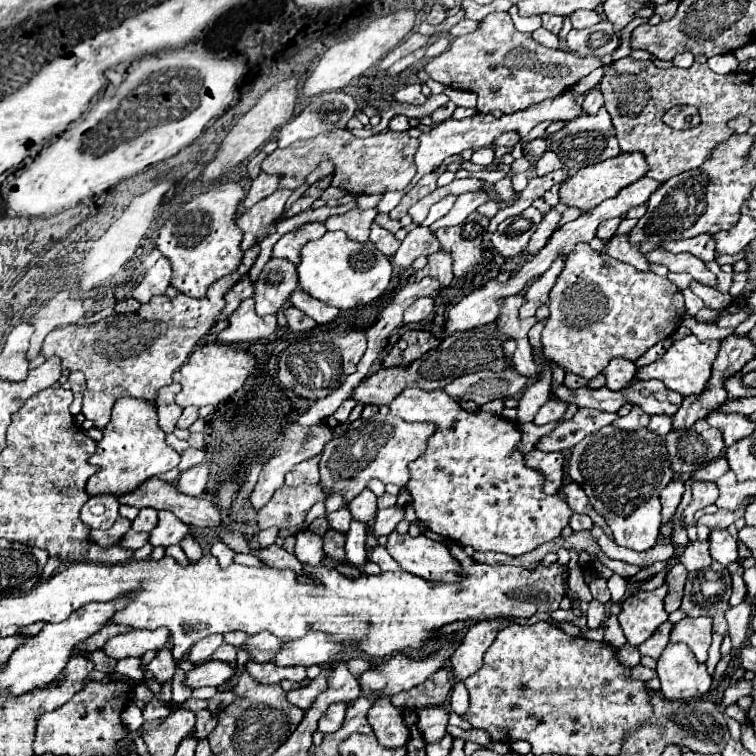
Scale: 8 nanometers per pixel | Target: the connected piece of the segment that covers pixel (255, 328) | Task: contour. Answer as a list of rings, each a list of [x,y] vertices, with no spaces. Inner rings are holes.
[[[245,298],[239,308],[229,316],[229,326],[217,334],[223,344],[253,342],[271,336],[277,330],[277,316],[257,316],[253,310],[253,298]]]

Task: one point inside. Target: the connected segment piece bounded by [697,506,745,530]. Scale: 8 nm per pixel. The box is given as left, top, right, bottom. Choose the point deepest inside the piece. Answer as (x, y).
(721, 519)

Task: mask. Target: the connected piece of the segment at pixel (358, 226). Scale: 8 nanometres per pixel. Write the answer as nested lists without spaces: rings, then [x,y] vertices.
[[[349,210],[341,216],[331,216],[325,226],[327,230],[345,230],[345,234],[351,240],[367,242],[369,240],[369,228],[373,224],[373,218],[377,216],[377,210]]]

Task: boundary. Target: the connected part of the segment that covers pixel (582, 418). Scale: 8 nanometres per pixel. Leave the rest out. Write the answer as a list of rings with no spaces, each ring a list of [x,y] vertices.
[[[583,408],[575,414],[575,418],[561,422],[551,434],[543,436],[535,448],[545,450],[545,452],[569,450],[569,448],[577,446],[587,434],[593,434],[599,428],[609,426],[615,420],[617,420],[617,414],[605,414],[605,412]]]

